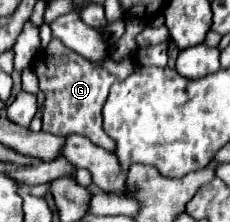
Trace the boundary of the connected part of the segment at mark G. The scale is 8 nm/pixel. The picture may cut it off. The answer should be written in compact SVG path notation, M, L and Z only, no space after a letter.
M52 39L48 49L44 49L40 59L34 63L34 71L38 73L40 89L46 95L42 129L52 135L78 133L88 137L94 145L114 151L116 143L102 129L102 107L110 87L116 81L124 81L134 71L134 61L114 63L112 59L106 59L102 67L96 67L82 55L76 55L72 49L64 47L58 39Z

